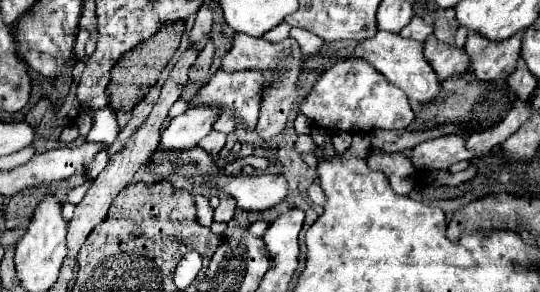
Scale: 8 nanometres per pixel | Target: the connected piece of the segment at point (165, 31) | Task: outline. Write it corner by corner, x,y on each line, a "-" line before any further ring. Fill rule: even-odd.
186,21
164,23
158,29
158,33
154,33
148,41
142,41
132,51
128,51
124,57
120,57
120,61
112,69
112,79
110,79
110,85
108,85
108,97
110,97
112,111
118,111
118,109
130,111
130,109
134,109
134,105
138,101
142,101
146,97
146,93
148,93
146,89
152,87
160,79
162,69
170,63
174,51
180,47
180,39
186,31
184,25
186,25

